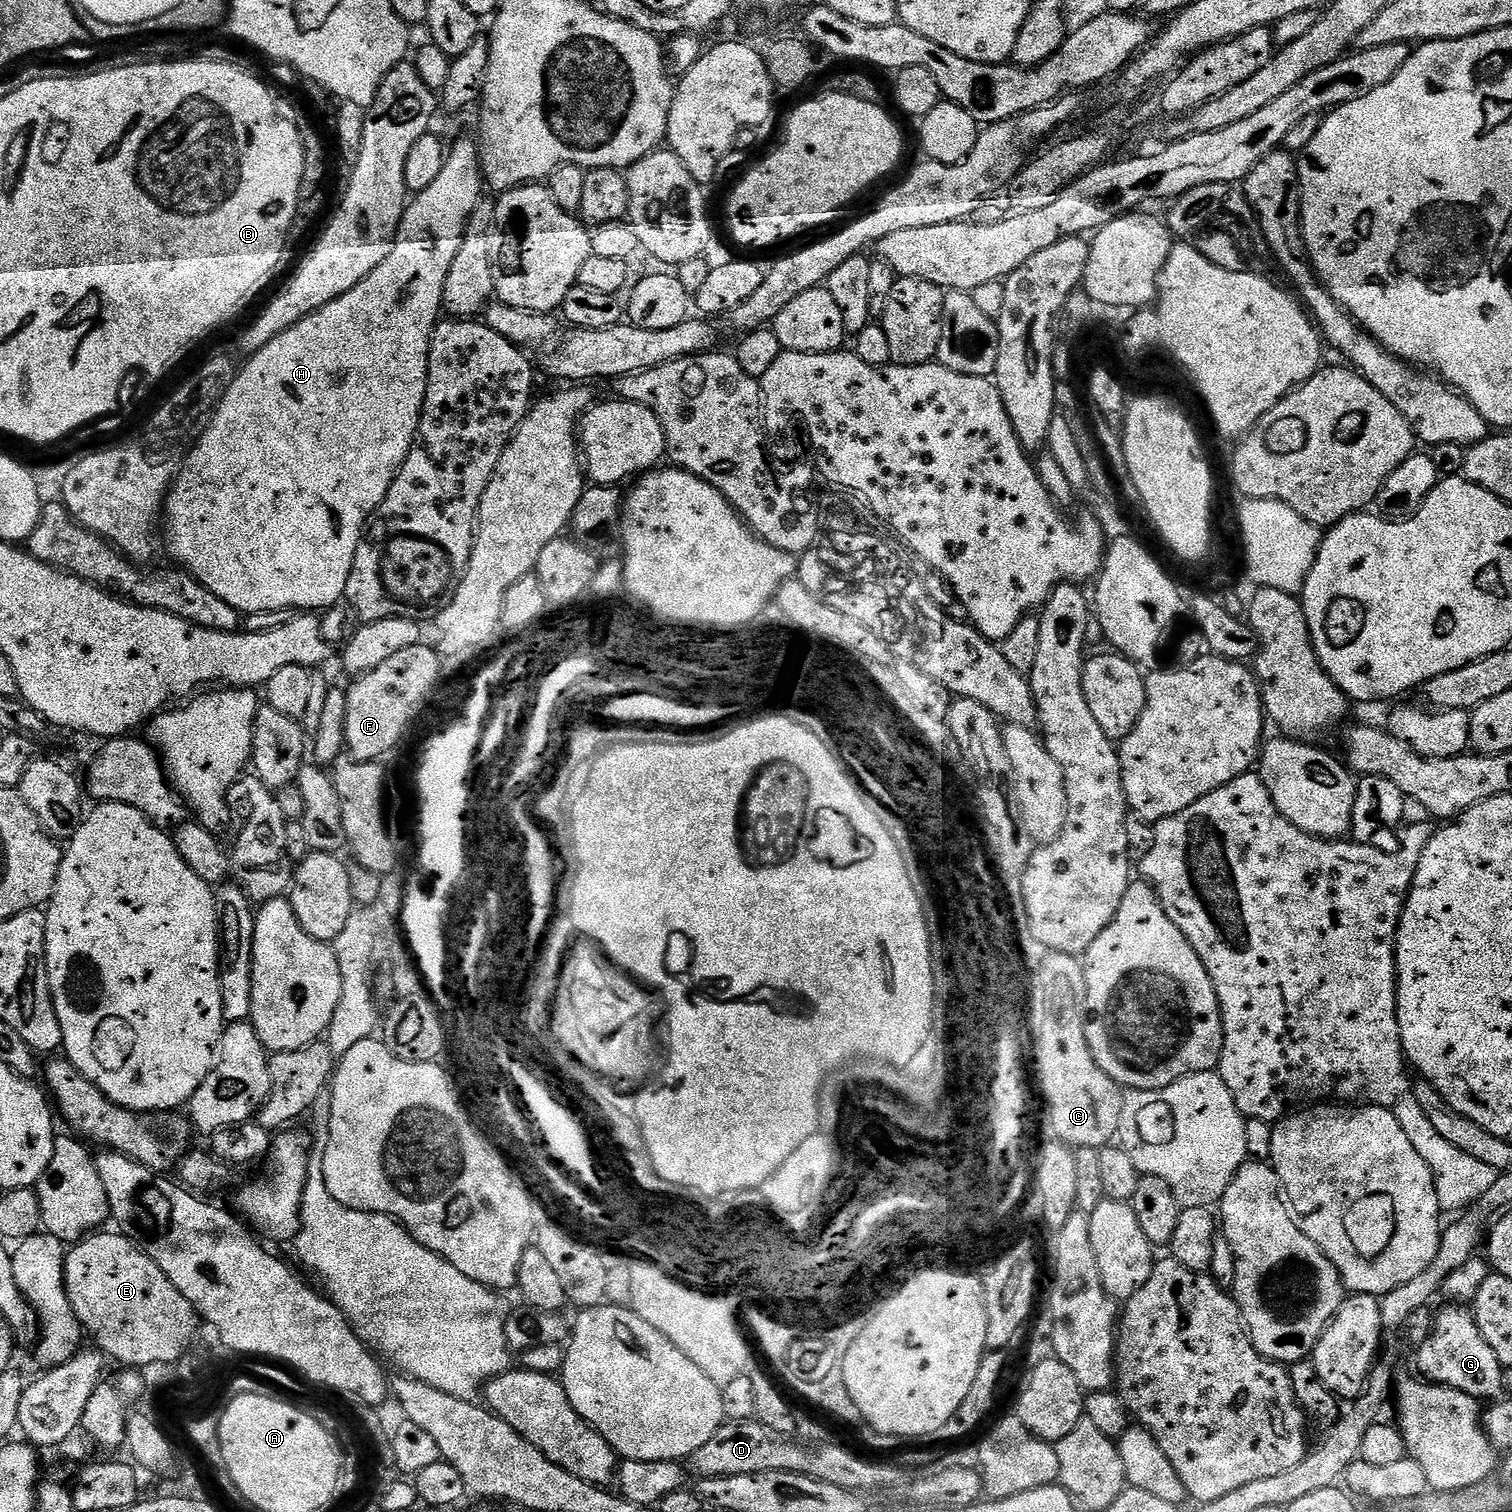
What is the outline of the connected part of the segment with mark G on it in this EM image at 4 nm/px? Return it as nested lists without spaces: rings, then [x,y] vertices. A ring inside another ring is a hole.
[[[1448,1306],[1436,1316],[1428,1337],[1420,1344],[1416,1352],[1416,1364],[1420,1367],[1419,1375],[1425,1381],[1441,1384],[1454,1390],[1462,1390],[1475,1396],[1477,1401],[1495,1401],[1505,1395],[1504,1370],[1498,1354],[1490,1350],[1490,1342],[1482,1338],[1473,1309],[1468,1306]]]

